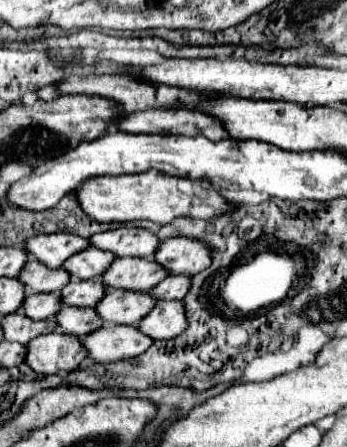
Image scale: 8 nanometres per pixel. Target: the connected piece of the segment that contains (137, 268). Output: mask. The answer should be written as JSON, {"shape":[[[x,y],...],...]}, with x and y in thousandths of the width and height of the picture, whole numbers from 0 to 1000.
{"shape":[[[329,579],[317,602],[300,611],[300,633],[329,647],[369,651],[432,651],[455,629],[478,624],[490,606],[455,597],[444,579]]]}

